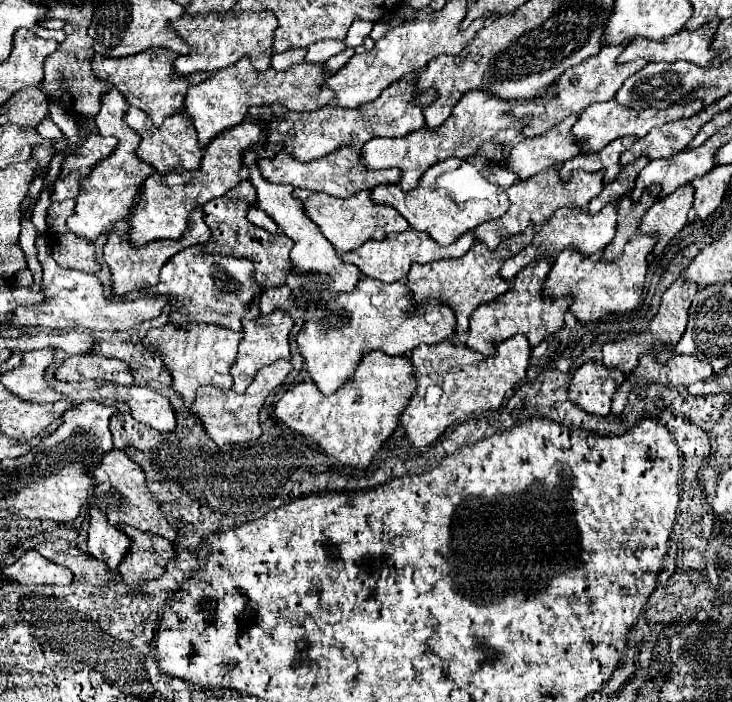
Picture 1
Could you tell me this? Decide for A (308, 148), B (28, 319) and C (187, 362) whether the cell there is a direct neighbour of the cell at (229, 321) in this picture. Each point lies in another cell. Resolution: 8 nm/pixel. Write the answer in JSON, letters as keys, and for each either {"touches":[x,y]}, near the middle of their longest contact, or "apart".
{"A":"apart","B":{"touches":[163,295]},"C":{"touches":[206,322]}}

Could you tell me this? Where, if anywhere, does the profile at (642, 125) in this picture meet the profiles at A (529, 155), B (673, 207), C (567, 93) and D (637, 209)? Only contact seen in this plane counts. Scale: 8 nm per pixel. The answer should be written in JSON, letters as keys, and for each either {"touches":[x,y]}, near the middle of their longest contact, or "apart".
{"A":{"touches":[573,137]},"B":"apart","C":{"touches":[595,102]},"D":"apart"}

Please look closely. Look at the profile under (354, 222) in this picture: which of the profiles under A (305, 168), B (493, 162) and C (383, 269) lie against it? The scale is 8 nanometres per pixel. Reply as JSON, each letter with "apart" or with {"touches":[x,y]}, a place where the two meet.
{"A":{"touches":[330,194]},"B":{"touches":[392,207]},"C":{"touches":[375,239]}}

